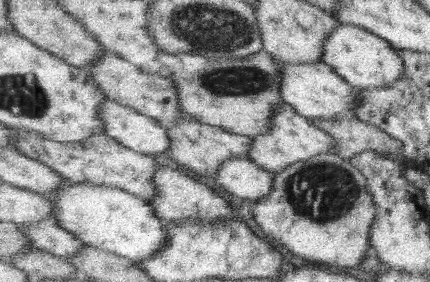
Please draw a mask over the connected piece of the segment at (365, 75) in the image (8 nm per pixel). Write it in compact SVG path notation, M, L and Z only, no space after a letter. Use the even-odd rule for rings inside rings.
M341 24L335 28L324 43L322 62L329 64L358 90L380 89L394 84L405 74L404 59L385 38L353 24Z

